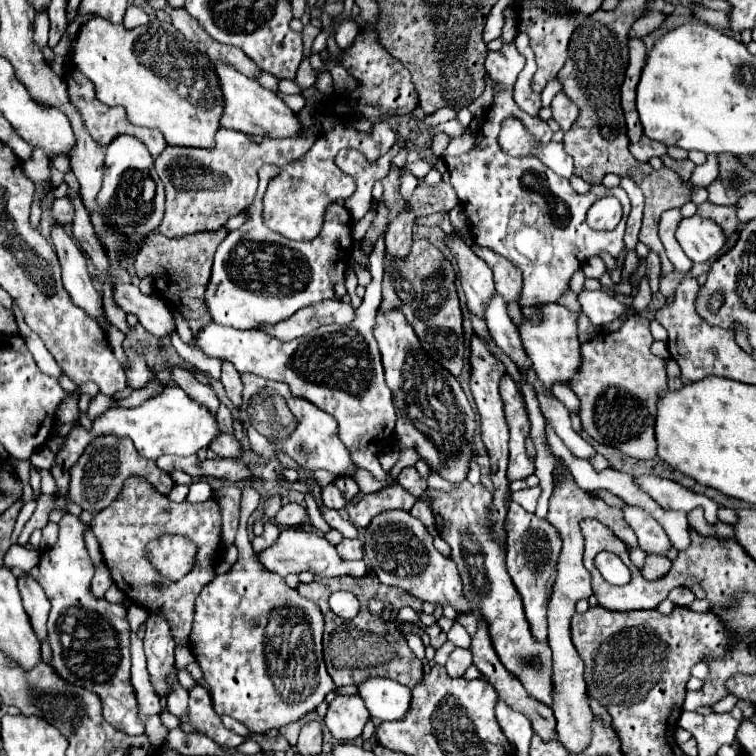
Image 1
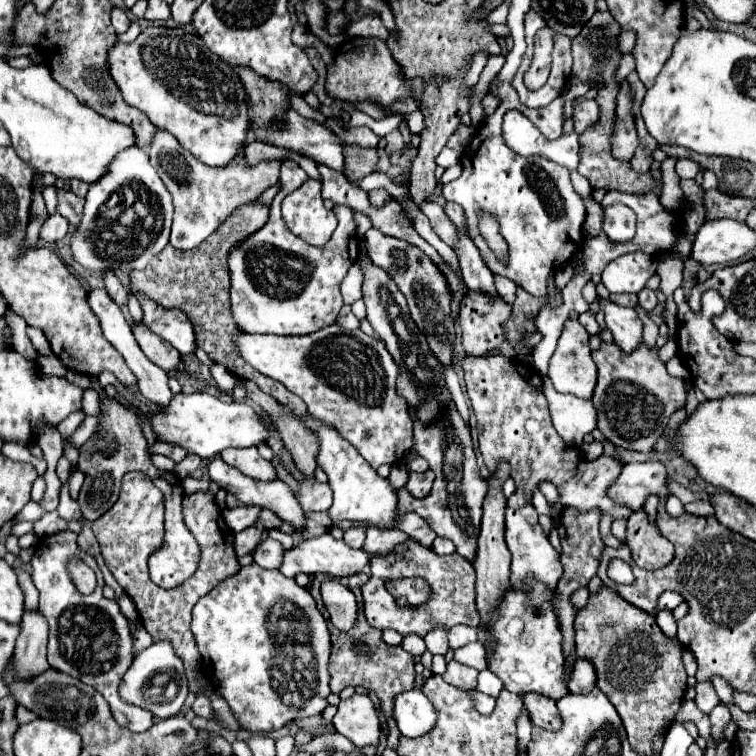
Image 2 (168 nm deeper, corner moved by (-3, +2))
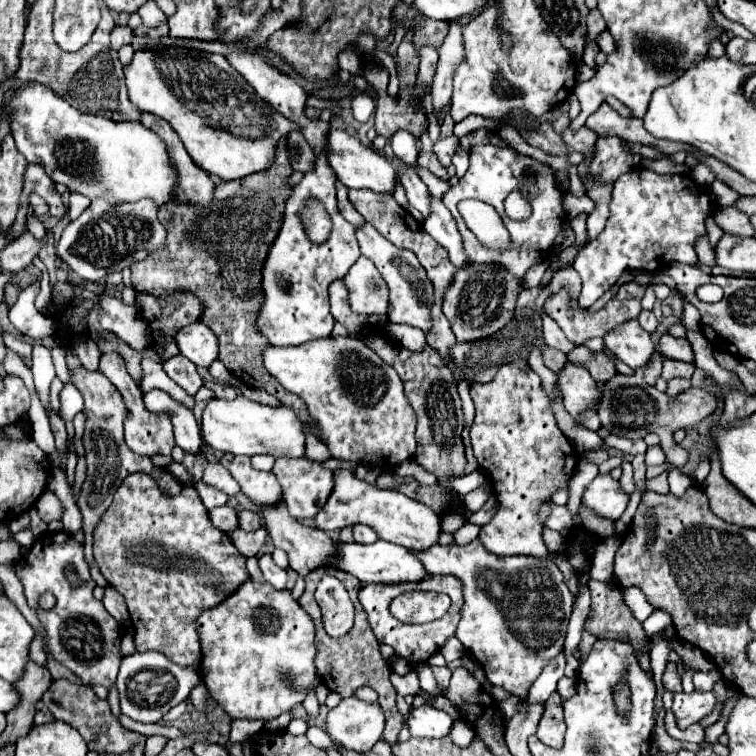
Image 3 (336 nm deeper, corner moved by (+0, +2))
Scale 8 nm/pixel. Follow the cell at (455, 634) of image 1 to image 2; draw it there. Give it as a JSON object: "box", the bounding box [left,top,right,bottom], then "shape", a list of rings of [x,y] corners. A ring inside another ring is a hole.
{"box":[455,641,487,669],"shape":[[[475,641],[475,643],[469,643],[461,649],[455,651],[455,659],[459,663],[465,663],[469,667],[475,667],[475,669],[485,669],[487,667],[487,657],[485,657],[485,647],[481,641]]]}

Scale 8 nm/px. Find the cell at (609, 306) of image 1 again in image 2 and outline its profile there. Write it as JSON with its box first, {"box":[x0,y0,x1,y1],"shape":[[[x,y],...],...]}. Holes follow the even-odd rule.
{"box":[599,299,643,353],"shape":[[[599,299],[599,307],[605,313],[605,323],[607,323],[607,329],[613,333],[613,341],[625,353],[631,353],[643,341],[643,337],[641,337],[643,325],[641,325],[635,309],[617,305],[609,299]]]}

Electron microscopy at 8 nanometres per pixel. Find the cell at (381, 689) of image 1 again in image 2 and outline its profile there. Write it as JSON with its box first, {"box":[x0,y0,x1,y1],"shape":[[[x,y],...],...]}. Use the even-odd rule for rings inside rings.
{"box":[393,689,435,737],"shape":[[[421,689],[399,693],[393,705],[393,719],[405,737],[425,735],[435,725],[435,709]]]}

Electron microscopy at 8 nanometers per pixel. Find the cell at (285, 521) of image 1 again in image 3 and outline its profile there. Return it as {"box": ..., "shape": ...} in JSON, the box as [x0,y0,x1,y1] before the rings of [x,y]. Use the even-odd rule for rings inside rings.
{"box":[238,511,260,531],"shape":[[[240,511],[238,513],[238,527],[244,531],[256,531],[260,527],[260,517],[254,511]]]}

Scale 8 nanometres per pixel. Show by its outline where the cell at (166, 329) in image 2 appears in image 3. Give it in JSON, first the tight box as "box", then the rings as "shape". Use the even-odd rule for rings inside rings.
{"box":[176,321,218,367],"shape":[[[200,321],[186,325],[176,335],[178,349],[196,367],[210,367],[218,359],[218,339],[212,329]]]}

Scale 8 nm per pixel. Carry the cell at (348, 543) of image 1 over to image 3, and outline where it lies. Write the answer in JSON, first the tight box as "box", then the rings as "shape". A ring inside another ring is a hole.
{"box":[354,525,378,543],"shape":[[[356,525],[356,527],[354,527],[354,539],[356,539],[358,543],[374,543],[374,541],[378,539],[378,535],[376,535],[376,531],[374,531],[372,527],[368,527],[368,525]]]}

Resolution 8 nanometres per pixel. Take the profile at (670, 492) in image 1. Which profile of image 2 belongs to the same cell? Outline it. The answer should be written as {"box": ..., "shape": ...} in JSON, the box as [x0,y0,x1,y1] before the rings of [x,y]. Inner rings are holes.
{"box":[609,461,671,511],"shape":[[[659,461],[627,463],[617,483],[609,489],[609,497],[629,505],[633,511],[641,509],[649,495],[657,495],[659,499],[667,499],[671,495],[665,465]]]}

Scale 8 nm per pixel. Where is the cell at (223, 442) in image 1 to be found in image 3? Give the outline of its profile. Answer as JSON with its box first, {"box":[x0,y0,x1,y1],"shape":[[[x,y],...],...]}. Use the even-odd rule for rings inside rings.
{"box":[220,453,282,509],"shape":[[[224,453],[220,457],[220,463],[232,473],[232,477],[240,483],[242,493],[258,509],[270,507],[270,505],[276,505],[276,501],[282,501],[282,489],[278,485],[278,479],[274,477],[274,473],[256,471],[250,465],[250,457]]]}

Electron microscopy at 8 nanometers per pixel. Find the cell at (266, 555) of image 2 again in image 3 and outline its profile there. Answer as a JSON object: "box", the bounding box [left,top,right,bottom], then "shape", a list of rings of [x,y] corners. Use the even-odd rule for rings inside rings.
{"box":[258,555,286,589],"shape":[[[264,555],[258,559],[258,565],[264,573],[264,579],[274,587],[274,589],[284,589],[286,587],[286,571],[280,569],[270,555]]]}

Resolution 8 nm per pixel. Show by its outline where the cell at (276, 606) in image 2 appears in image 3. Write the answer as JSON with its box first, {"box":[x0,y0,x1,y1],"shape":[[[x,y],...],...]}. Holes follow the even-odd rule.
{"box":[198,581,316,721],"shape":[[[246,581],[234,595],[198,619],[202,641],[202,681],[210,695],[232,719],[264,719],[270,721],[284,711],[292,711],[304,701],[310,683],[316,677],[314,665],[314,623],[304,613],[290,591],[276,591],[270,583]]]}

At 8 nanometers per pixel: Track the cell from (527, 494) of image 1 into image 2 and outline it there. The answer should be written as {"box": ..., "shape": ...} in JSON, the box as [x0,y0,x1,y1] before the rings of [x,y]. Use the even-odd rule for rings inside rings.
{"box":[533,489,551,515],"shape":[[[535,489],[535,493],[533,493],[533,507],[537,509],[537,513],[539,513],[539,515],[541,515],[541,513],[551,515],[551,511],[549,511],[549,503],[547,503],[545,495],[543,495],[539,489]]]}

